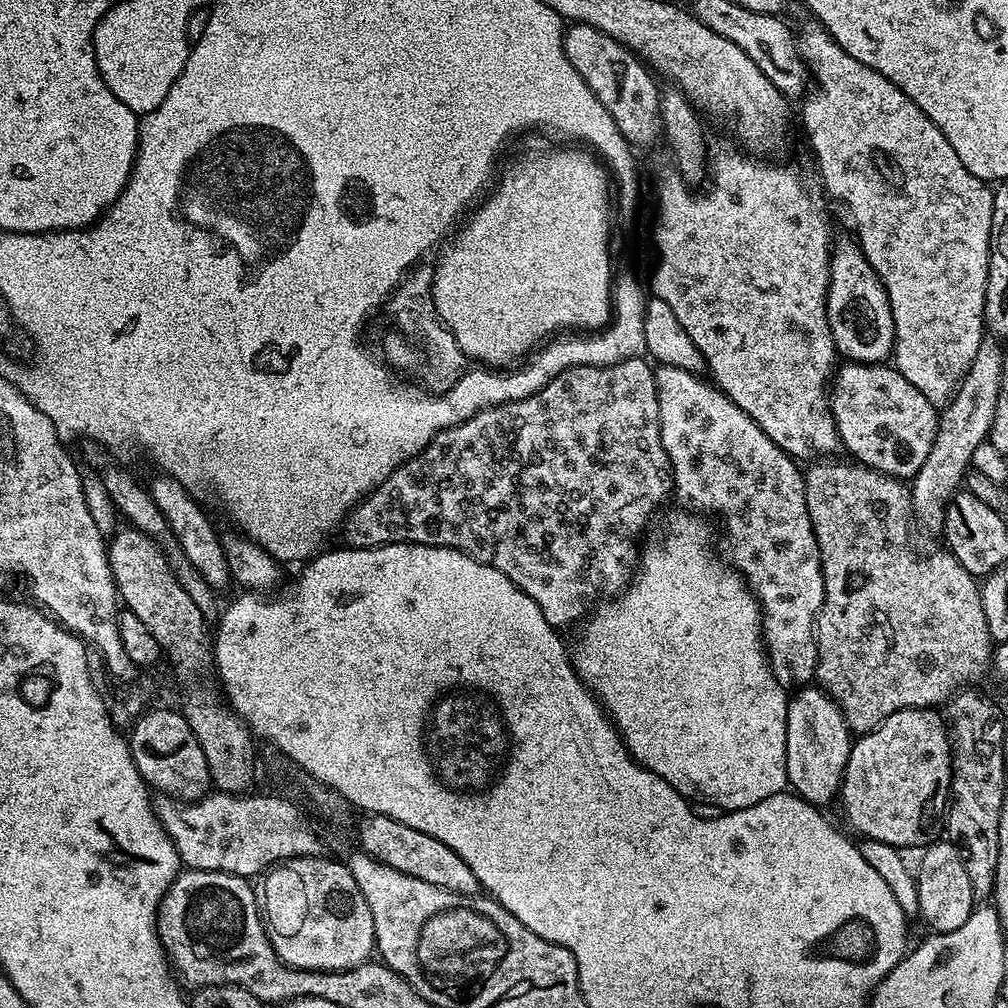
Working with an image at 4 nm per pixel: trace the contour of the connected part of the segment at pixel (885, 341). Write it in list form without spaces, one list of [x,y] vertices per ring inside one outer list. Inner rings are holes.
[[[844,240],[832,249],[828,283],[828,321],[837,353],[845,361],[858,364],[882,364],[896,347],[894,314],[878,274],[864,257],[859,244]]]

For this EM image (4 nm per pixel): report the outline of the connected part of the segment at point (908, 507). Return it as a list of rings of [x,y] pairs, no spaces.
[[[820,458],[807,465],[804,472],[804,493],[806,506],[814,526],[816,541],[820,547],[822,570],[824,571],[824,601],[822,610],[816,616],[816,645],[818,646],[818,662],[816,663],[816,680],[819,687],[827,692],[839,704],[844,712],[845,721],[853,733],[873,732],[890,714],[903,708],[932,708],[945,703],[953,694],[976,686],[980,679],[992,668],[992,649],[994,641],[987,626],[987,620],[981,611],[981,585],[977,577],[972,576],[954,558],[947,547],[935,544],[922,531],[916,513],[912,510],[912,493],[905,481],[885,472],[875,472],[859,462],[847,464],[837,458]]]

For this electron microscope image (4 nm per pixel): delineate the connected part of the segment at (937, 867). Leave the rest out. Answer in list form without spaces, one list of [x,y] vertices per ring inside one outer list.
[[[947,838],[937,839],[923,849],[924,857],[920,860],[920,870],[915,873],[919,915],[928,922],[929,929],[936,932],[958,930],[970,918],[974,907],[970,890],[970,874],[966,874],[964,856],[955,844]]]

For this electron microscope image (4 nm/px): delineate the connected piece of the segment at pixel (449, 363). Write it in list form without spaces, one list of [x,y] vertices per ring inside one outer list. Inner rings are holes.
[[[397,288],[383,309],[385,324],[384,333],[380,336],[381,342],[384,343],[383,359],[397,373],[405,372],[408,375],[405,377],[421,385],[424,383],[429,393],[443,394],[450,386],[454,386],[454,382],[458,382],[458,378],[466,371],[465,354],[459,348],[451,330],[437,319],[429,289],[406,288]]]

